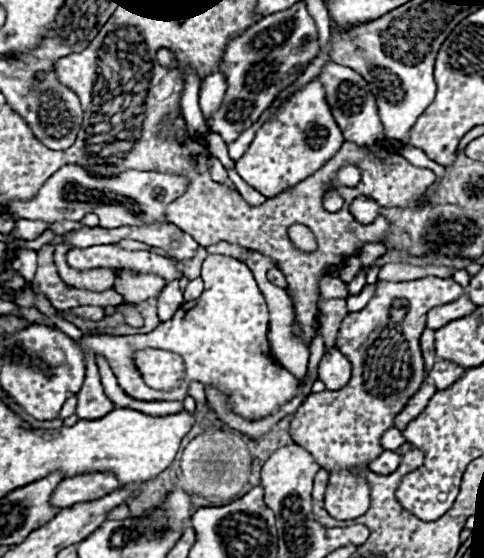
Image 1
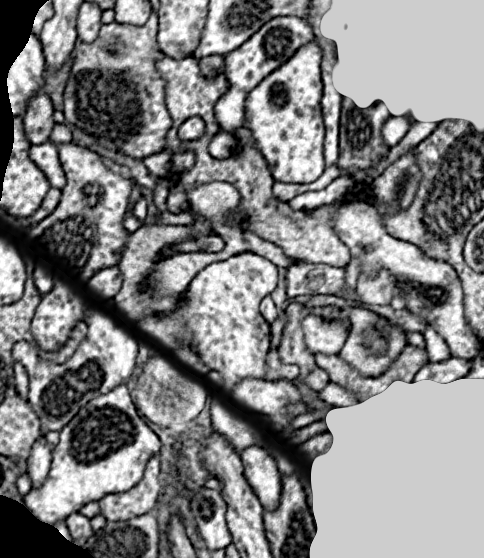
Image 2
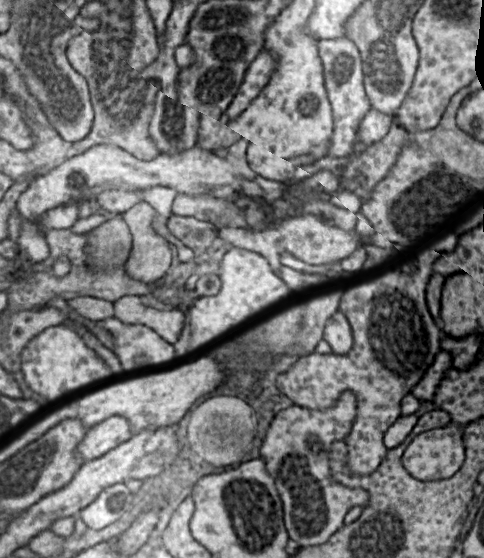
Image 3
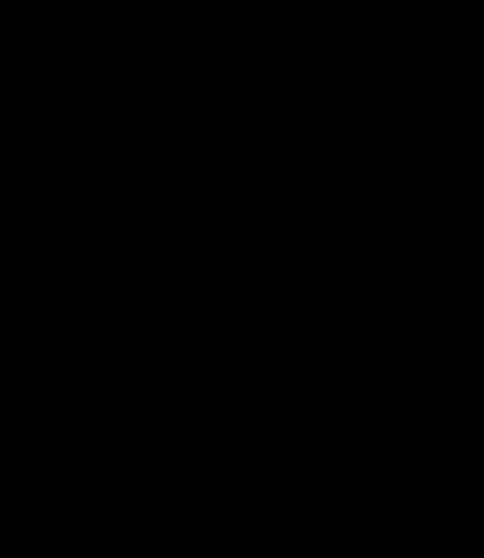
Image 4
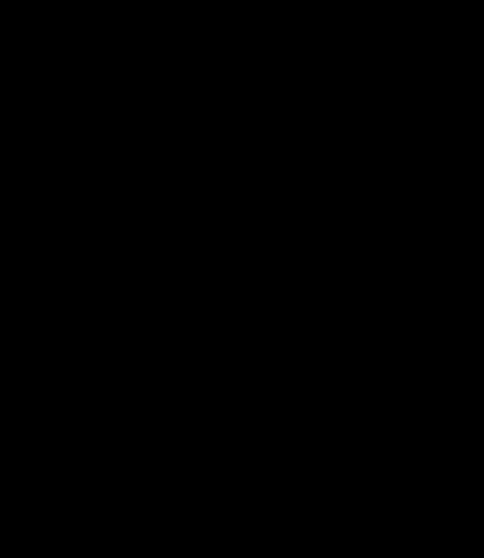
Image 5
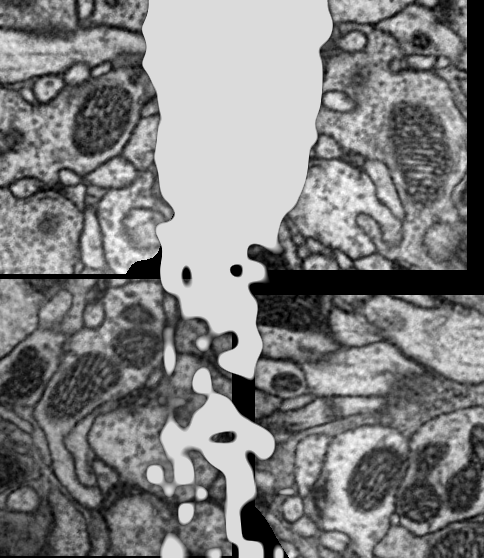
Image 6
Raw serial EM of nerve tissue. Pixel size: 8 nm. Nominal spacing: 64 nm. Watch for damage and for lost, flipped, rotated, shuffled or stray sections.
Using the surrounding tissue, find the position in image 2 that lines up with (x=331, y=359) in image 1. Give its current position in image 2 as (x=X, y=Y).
(x=117, y=275)

